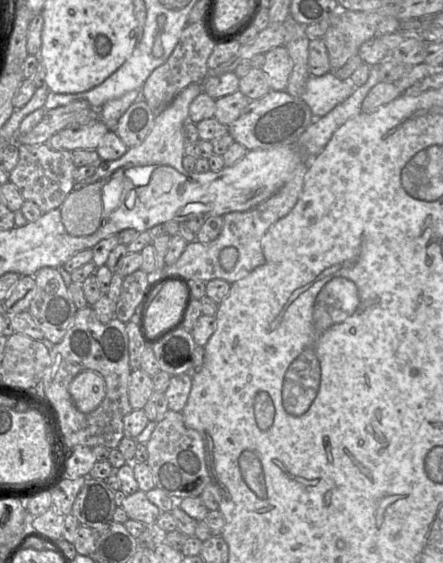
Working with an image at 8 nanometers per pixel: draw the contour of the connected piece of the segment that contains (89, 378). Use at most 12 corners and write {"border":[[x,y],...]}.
{"border":[[78,373],[69,394],[82,413],[94,411],[106,395],[100,374]]}

